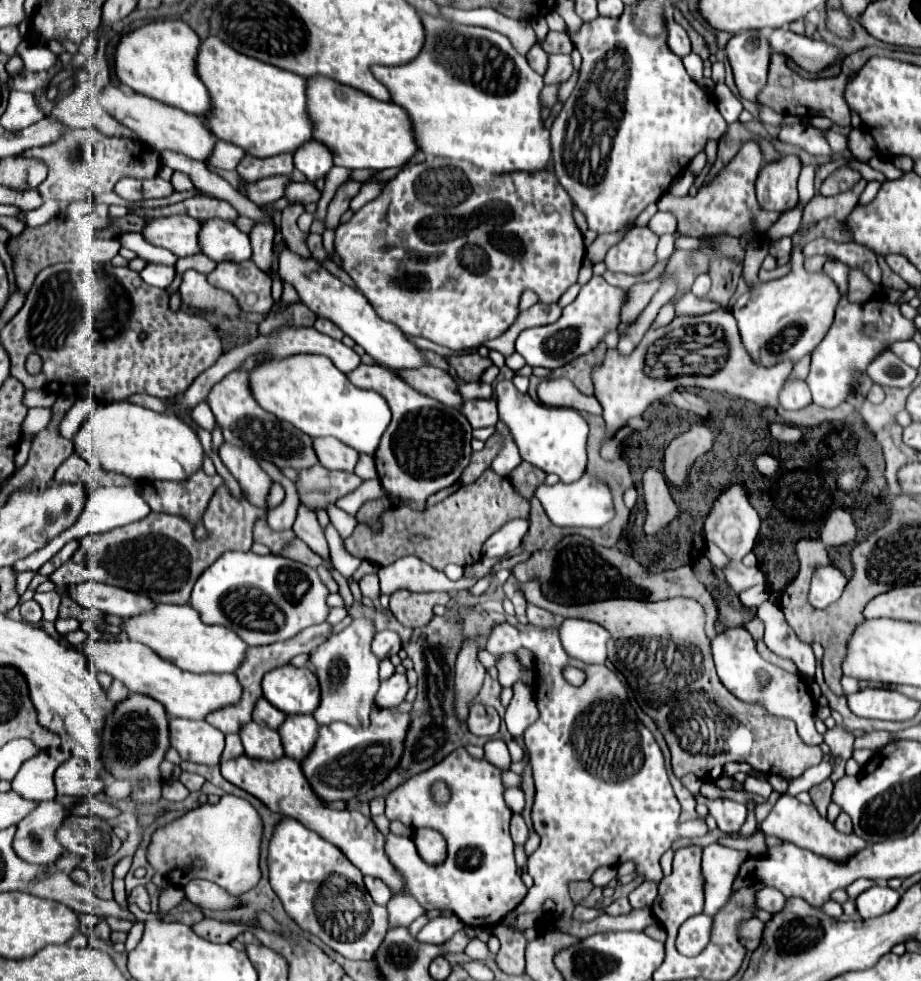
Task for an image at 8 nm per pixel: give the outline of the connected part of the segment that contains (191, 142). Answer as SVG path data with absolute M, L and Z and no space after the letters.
M106 85L98 95L98 103L112 119L116 119L120 125L128 127L130 131L134 131L144 143L152 145L156 151L170 149L170 151L178 151L182 155L188 155L192 159L204 161L204 159L208 159L208 155L214 149L216 139L212 137L212 133L208 131L208 127L204 125L204 121L200 117L184 113L176 107L168 107L166 103L160 103L152 97L134 93L124 87Z

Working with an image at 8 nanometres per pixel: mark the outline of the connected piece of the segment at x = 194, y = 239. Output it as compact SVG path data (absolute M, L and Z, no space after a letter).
M170 215L160 219L150 219L142 235L156 247L164 247L178 257L190 257L200 253L198 245L200 223L188 215Z

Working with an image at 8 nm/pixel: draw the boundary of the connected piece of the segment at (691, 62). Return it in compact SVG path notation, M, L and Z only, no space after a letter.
M690 53L690 55L684 57L682 61L684 61L686 71L692 75L692 79L694 79L694 81L700 81L700 79L702 79L702 59L700 59L696 53Z

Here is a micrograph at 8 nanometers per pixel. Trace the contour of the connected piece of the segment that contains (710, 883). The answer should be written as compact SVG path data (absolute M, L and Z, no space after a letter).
M718 843L703 849L702 874L704 877L704 913L714 915L720 907L728 903L732 893L732 883L742 861L746 861L748 851L734 851Z

